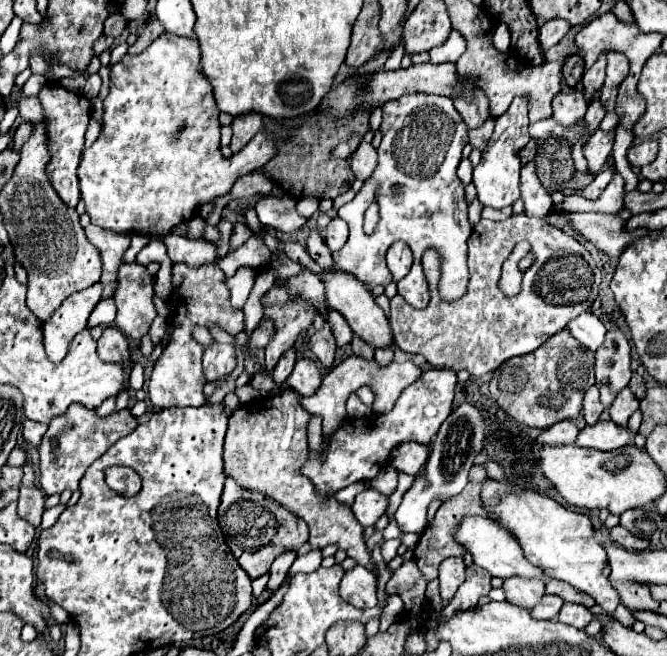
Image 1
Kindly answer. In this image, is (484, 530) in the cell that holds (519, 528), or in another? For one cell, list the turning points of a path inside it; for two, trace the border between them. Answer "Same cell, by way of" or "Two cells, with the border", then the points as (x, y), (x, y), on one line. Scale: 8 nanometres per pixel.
Two cells, with the border (487, 517), (488, 520), (494, 521), (494, 524), (506, 529), (506, 532), (509, 532), (510, 536), (513, 536), (514, 540), (518, 541), (521, 548)

